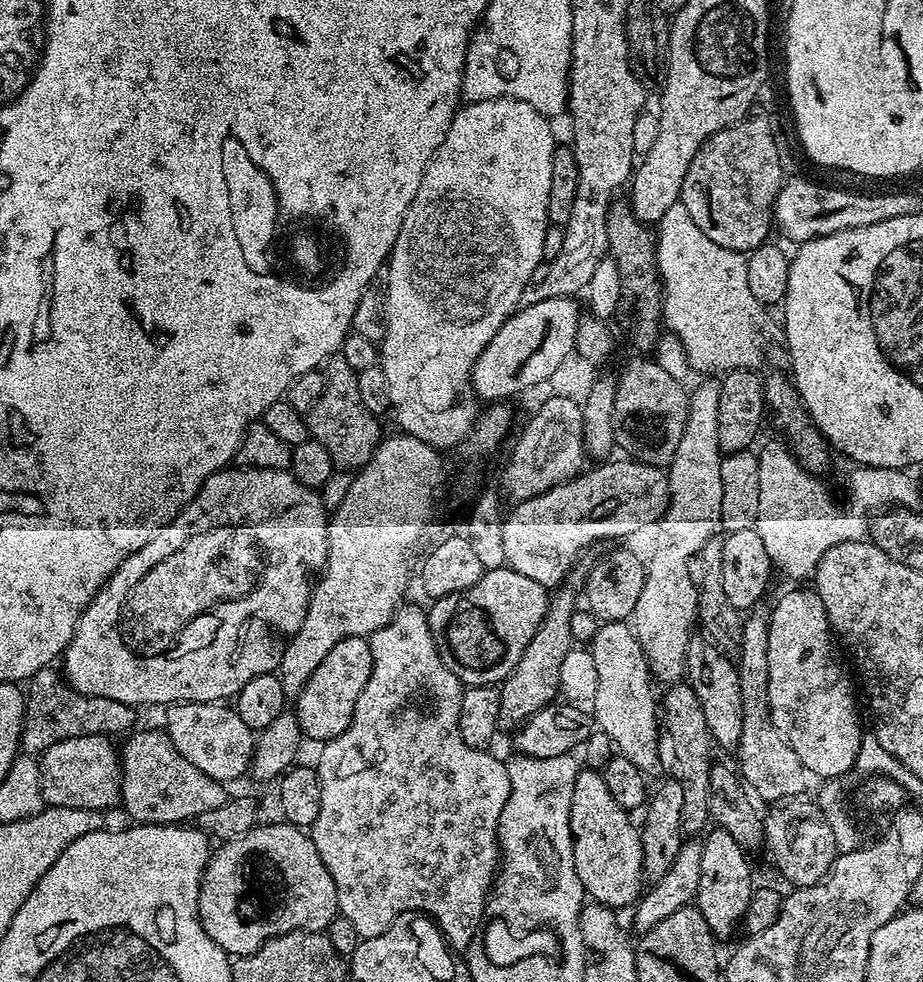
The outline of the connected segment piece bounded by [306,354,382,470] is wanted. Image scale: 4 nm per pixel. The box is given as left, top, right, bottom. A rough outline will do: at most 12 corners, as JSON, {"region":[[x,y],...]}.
{"region":[[339,354],[323,365],[326,388],[308,434],[340,470],[376,453],[381,421]]}

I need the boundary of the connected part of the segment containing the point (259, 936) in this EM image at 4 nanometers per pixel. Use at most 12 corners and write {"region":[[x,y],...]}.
{"region":[[251,828],[208,857],[198,914],[229,957],[324,932],[338,894],[311,835]]}

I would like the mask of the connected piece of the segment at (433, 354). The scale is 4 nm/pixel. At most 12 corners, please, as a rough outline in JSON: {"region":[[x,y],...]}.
{"region":[[457,107],[386,261],[409,436],[476,424],[472,367],[544,260],[549,117]]}

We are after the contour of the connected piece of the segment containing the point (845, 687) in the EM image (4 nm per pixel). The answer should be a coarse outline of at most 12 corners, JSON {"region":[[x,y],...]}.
{"region":[[822,598],[768,618],[770,714],[811,775],[856,768],[858,688]]}

